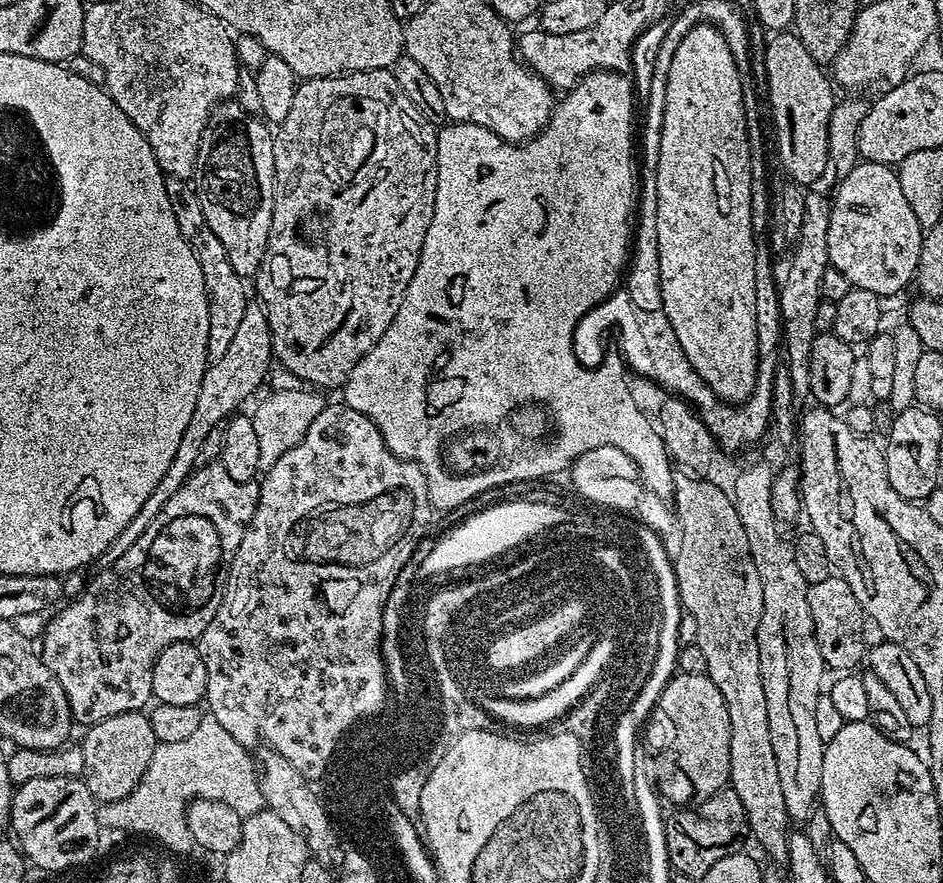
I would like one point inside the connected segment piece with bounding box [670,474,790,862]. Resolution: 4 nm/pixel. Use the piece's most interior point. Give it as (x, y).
(719, 587)

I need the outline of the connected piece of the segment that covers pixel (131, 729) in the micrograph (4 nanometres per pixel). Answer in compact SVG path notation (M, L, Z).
M143 711L114 714L114 718L106 718L102 722L91 725L82 739L82 747L86 754L86 770L83 781L90 794L100 804L118 802L135 790L146 768L150 766L150 758L154 758L156 739L147 715Z

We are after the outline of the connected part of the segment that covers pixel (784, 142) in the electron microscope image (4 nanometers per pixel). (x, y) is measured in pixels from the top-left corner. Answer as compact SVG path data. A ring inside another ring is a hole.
M773 31L768 37L768 45L764 48L764 80L768 83L766 104L772 107L780 164L789 181L806 186L814 183L824 168L826 172L829 167L828 119L838 103L837 97L832 97L834 84L821 64L810 58L810 50L802 46L795 31Z

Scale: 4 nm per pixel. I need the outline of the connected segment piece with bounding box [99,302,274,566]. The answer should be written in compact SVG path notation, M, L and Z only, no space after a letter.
M250 302L246 306L245 312L242 313L240 325L234 334L234 339L230 341L229 348L226 349L226 354L222 354L222 358L211 361L208 369L204 371L202 386L198 386L198 402L194 402L194 414L190 414L190 422L182 434L182 442L178 442L178 450L174 453L174 462L170 462L166 474L162 474L158 486L154 486L154 494L150 494L150 498L146 498L146 502L142 502L138 514L134 514L134 518L130 518L130 522L126 526L122 526L122 534L118 534L118 538L114 538L114 542L110 542L110 546L106 546L106 550L99 559L101 565L107 566L118 558L122 558L122 554L126 554L126 550L130 550L130 546L134 546L134 542L138 542L138 538L142 538L146 526L150 526L150 522L154 522L154 518L158 518L158 510L162 510L162 506L166 506L166 502L170 502L173 494L178 494L178 490L184 485L186 478L196 470L195 458L198 457L198 450L202 441L209 435L209 431L223 425L239 409L236 407L243 400L250 399L259 390L260 384L262 388L273 360L272 339L270 338L268 319L264 313L264 305L259 302Z

